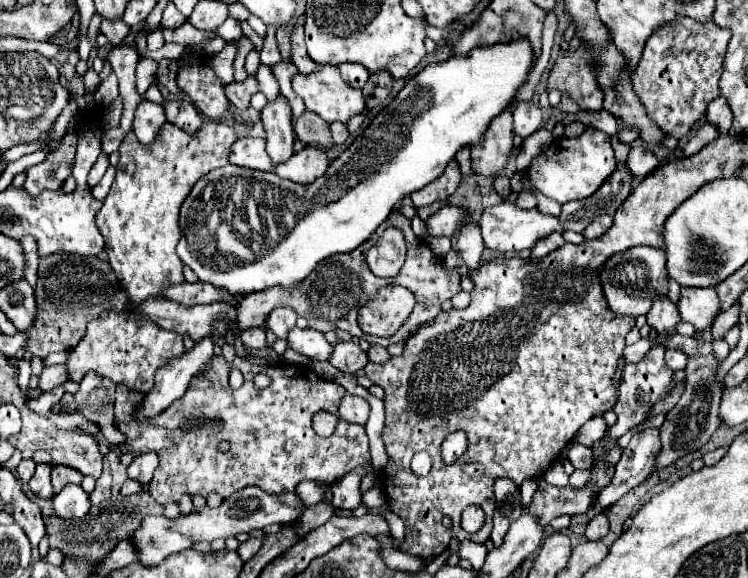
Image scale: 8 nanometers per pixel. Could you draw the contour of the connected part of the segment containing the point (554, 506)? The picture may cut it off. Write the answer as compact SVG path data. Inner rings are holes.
M542 481L532 497L528 511L534 513L536 517L540 517L540 521L544 525L548 525L554 517L564 515L564 513L566 515L586 513L592 507L596 491L598 491L598 487L592 481L588 481L580 489L576 489L572 485L566 485L560 489L560 487L554 487L554 485Z

